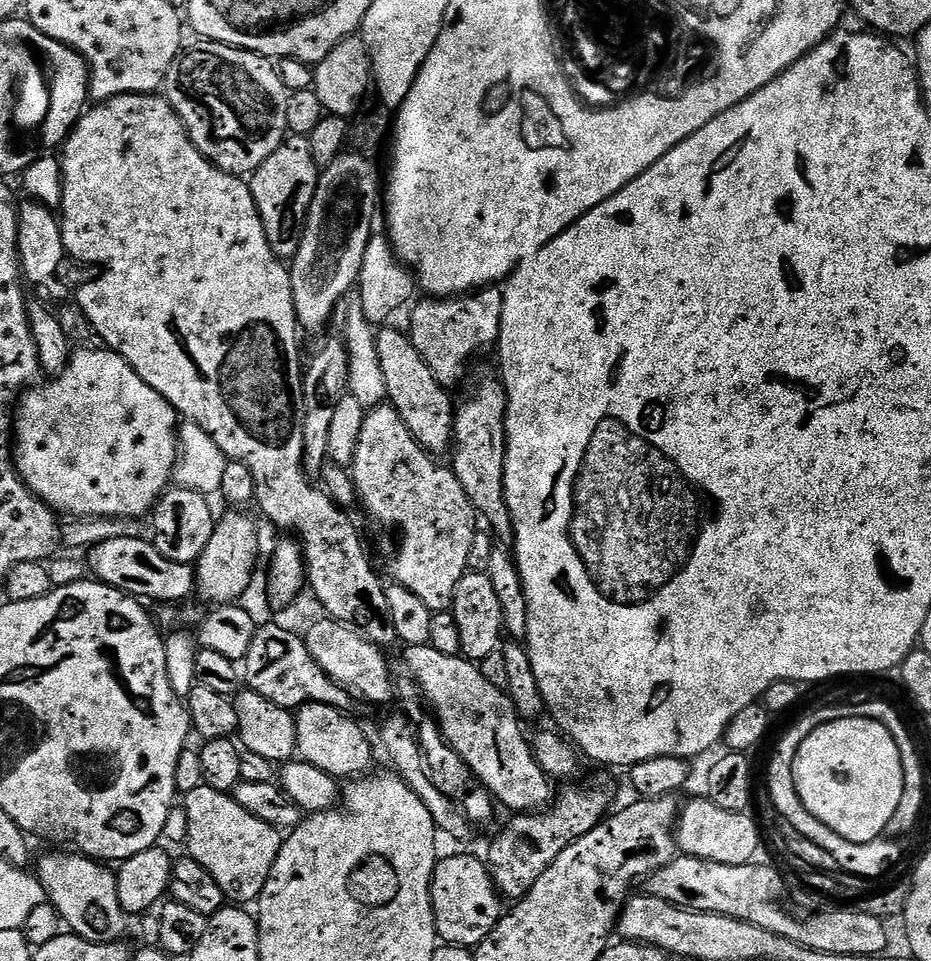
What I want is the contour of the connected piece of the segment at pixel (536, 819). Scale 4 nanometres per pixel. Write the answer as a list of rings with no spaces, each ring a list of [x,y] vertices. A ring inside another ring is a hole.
[[[572,786],[561,787],[564,789],[561,792],[559,789],[555,793],[554,799],[547,805],[546,810],[539,814],[513,815],[511,817],[512,821],[493,838],[492,845],[488,848],[488,856],[486,855],[486,863],[488,872],[496,884],[496,891],[505,901],[515,902],[520,900],[528,893],[530,886],[534,886],[534,882],[538,882],[538,878],[550,866],[550,862],[554,862],[554,858],[558,858],[558,854],[562,854],[562,850],[566,850],[566,846],[570,846],[575,840],[582,838],[582,834],[590,834],[590,830],[594,830],[594,826],[600,823],[609,813],[608,796],[600,787],[568,787]]]

